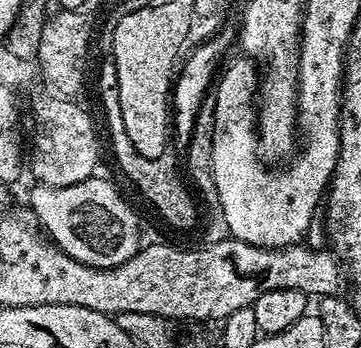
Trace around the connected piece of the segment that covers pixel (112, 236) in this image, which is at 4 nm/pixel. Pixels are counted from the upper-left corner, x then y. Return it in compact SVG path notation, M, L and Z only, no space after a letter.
M96 174L88 180L60 188L36 183L27 200L39 219L38 227L50 237L55 247L90 268L115 268L139 251L141 241L130 206L119 197L118 190L101 176Z

